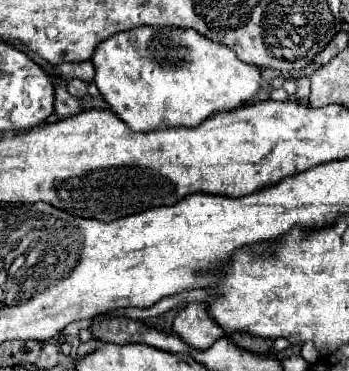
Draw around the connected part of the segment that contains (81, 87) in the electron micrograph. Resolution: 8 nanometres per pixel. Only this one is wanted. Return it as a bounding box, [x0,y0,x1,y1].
[68,78,90,98]

